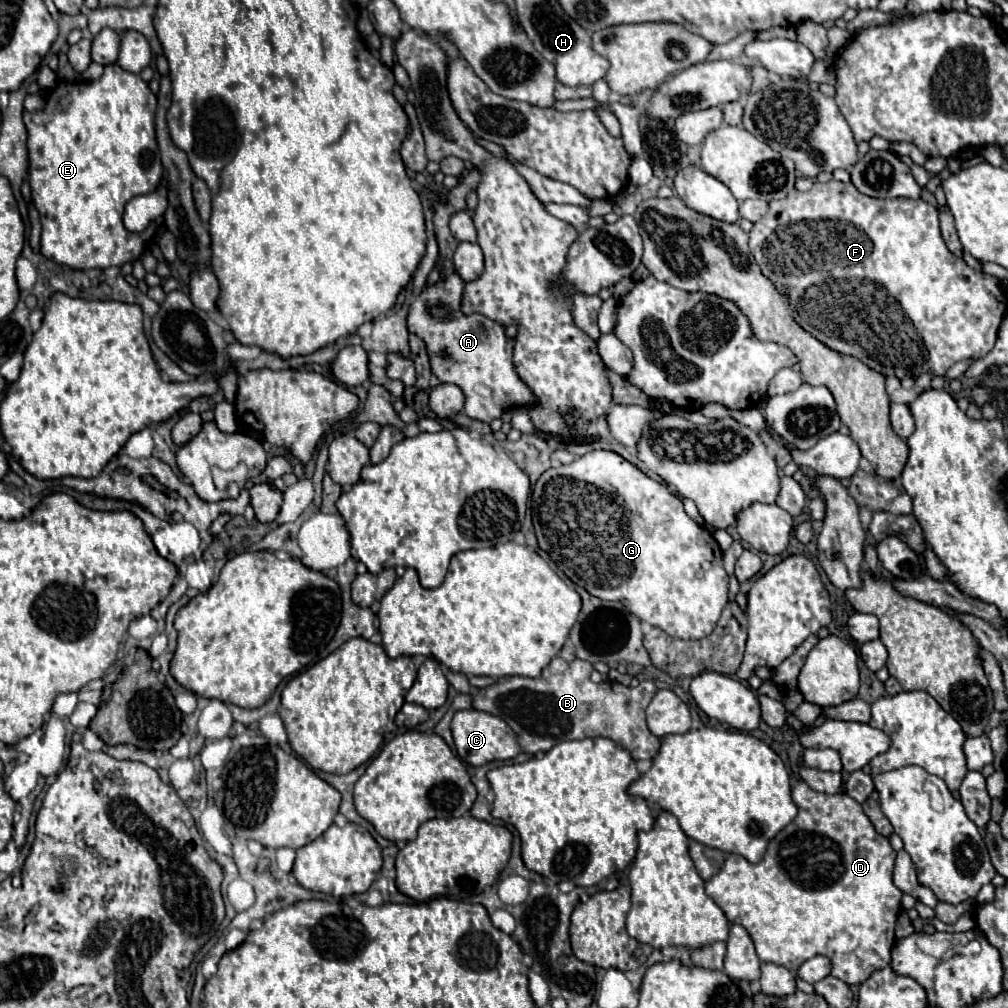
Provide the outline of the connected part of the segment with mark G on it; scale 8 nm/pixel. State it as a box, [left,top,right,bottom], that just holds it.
[532,450,728,640]

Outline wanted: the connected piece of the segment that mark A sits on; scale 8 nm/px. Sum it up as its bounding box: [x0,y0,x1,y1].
[408,274,534,422]

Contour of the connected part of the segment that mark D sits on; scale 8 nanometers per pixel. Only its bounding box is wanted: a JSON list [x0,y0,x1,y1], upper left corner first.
[706,780,902,986]

